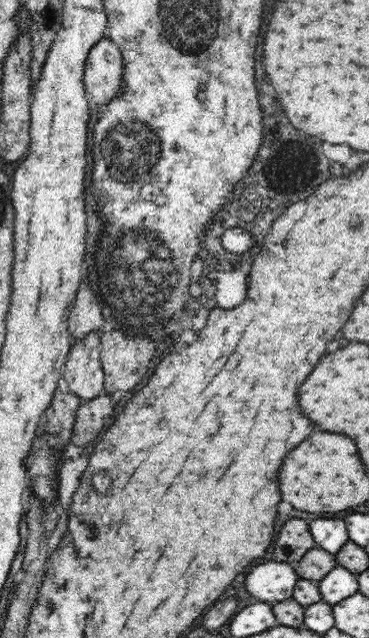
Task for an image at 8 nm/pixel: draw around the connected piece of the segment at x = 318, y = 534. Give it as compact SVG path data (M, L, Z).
M320 517L311 521L309 529L317 547L327 550L334 556L350 540L347 524L341 519L331 520Z

